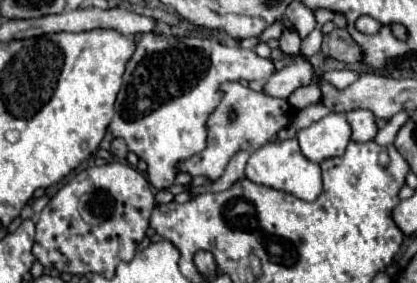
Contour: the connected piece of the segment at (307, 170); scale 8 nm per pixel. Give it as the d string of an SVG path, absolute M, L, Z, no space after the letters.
M295 139L283 141L283 143L265 143L263 147L259 147L257 151L251 153L247 167L245 167L245 177L253 183L295 195L303 201L315 201L321 193L321 167L319 163L309 161L301 149L299 143Z

